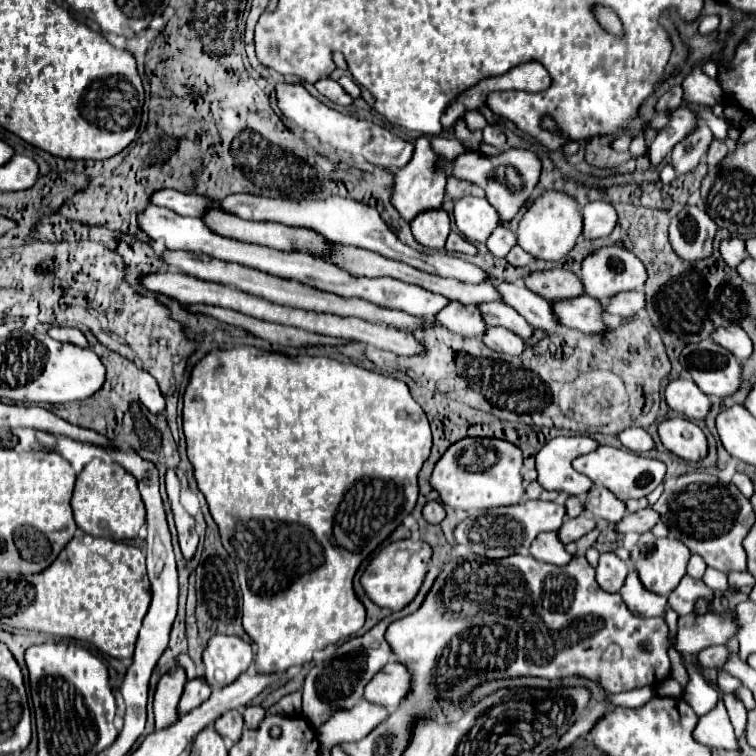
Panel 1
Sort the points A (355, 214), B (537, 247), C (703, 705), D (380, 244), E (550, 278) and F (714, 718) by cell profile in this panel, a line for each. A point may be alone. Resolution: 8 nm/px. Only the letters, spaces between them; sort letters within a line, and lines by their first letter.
A D
B
C
E
F

